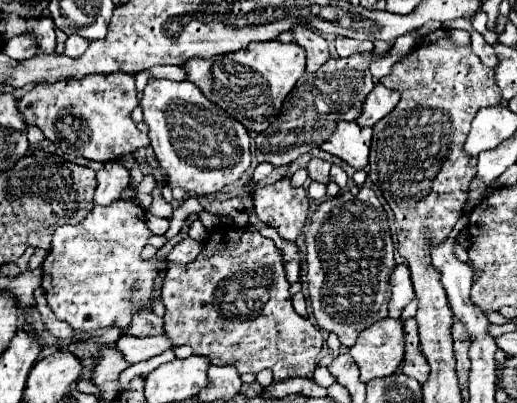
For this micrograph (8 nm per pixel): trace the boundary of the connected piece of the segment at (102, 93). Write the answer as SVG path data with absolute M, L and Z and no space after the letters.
M90 74L86 78L66 78L54 84L36 84L18 100L18 110L28 126L38 126L62 152L96 162L112 162L148 146L148 136L136 128L130 116L138 106L136 94L134 76L130 74Z

